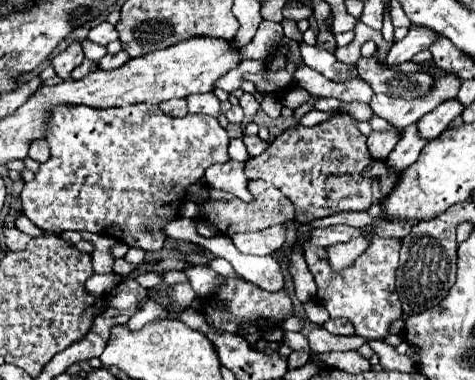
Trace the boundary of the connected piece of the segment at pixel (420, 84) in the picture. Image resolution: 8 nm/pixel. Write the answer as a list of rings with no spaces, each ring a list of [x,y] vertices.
[[[361,57],[357,63],[359,77],[367,81],[375,93],[385,93],[389,97],[419,99],[431,93],[435,77],[429,73],[399,73],[393,69],[379,69],[377,61]]]

